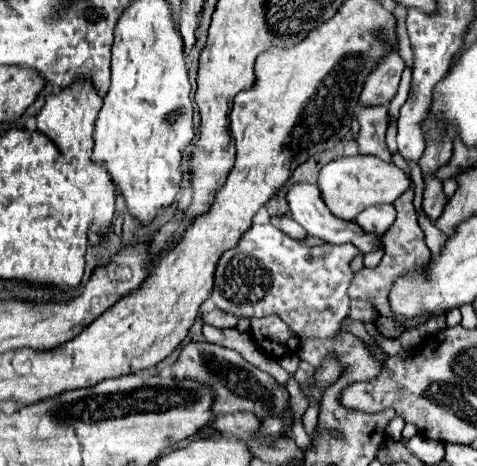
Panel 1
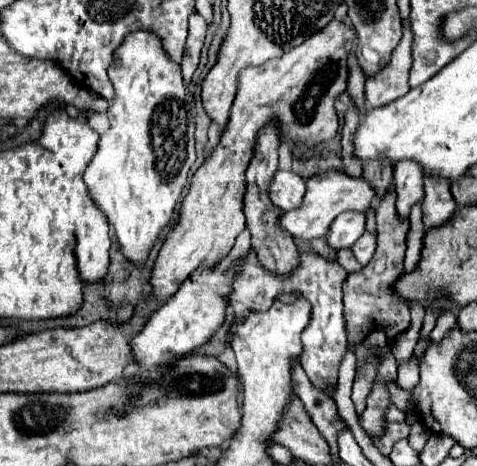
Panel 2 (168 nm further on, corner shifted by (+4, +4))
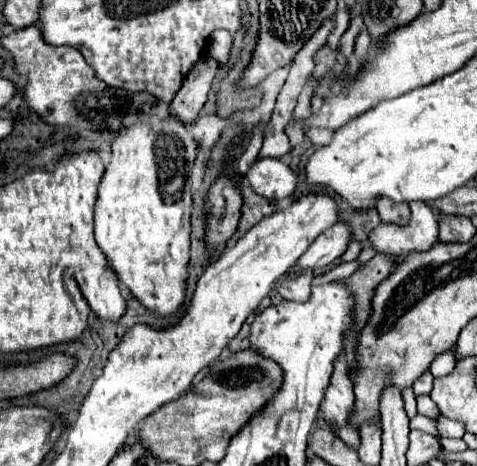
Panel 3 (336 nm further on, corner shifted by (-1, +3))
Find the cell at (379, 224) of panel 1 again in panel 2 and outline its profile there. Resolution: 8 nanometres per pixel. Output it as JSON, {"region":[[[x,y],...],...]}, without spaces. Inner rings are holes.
{"region":[[[343,212],[333,220],[329,228],[327,246],[333,250],[351,248],[363,232],[365,232],[365,214],[363,212]]]}

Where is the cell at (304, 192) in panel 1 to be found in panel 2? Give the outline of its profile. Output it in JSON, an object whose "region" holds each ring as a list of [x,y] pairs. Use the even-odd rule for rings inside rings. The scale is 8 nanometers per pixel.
{"region":[[[277,170],[269,184],[269,198],[281,210],[293,210],[301,204],[305,194],[305,182],[301,176],[289,170]]]}

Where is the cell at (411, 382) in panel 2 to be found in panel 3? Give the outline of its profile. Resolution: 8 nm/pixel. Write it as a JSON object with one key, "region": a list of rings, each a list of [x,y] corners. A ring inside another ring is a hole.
{"region":[[[416,395],[416,403],[418,403],[418,413],[424,417],[432,417],[436,419],[440,415],[436,403],[430,399],[430,395]]]}

